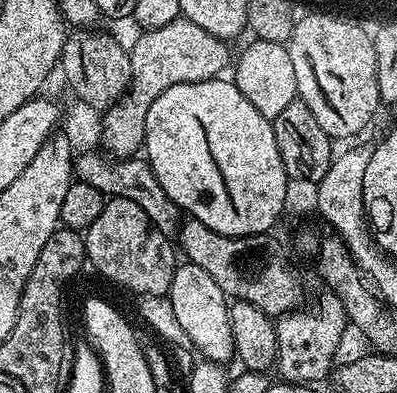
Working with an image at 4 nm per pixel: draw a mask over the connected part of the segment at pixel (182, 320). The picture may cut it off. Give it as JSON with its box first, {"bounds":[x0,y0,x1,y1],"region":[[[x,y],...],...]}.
{"bounds":[167,262,235,366],"region":[[[184,262],[176,267],[167,298],[174,306],[174,315],[182,330],[186,330],[186,338],[190,338],[192,348],[200,351],[203,359],[224,366],[228,359],[231,361],[235,357],[234,338],[230,334],[229,297],[225,296],[218,282],[202,270],[202,266]]]}

